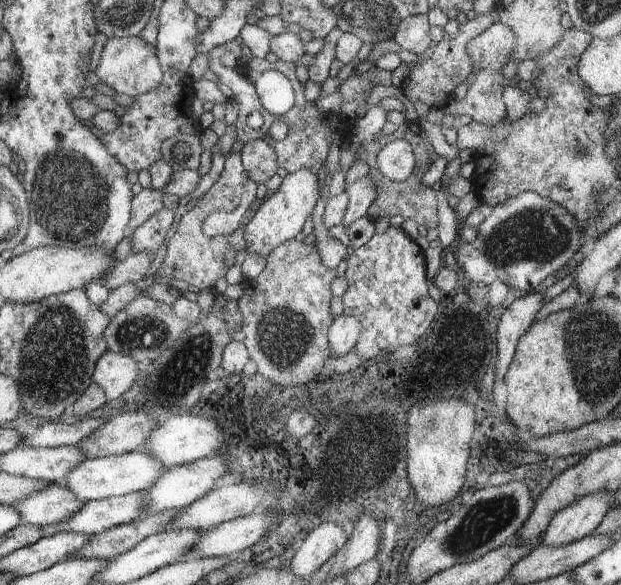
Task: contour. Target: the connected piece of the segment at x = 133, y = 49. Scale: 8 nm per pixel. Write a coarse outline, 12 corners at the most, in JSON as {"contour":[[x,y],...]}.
{"contour":[[109,38],[94,71],[117,93],[160,87],[158,47]]}

